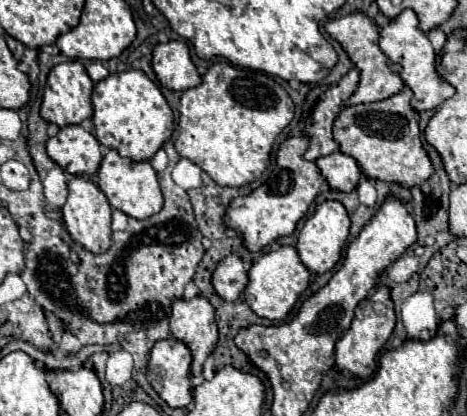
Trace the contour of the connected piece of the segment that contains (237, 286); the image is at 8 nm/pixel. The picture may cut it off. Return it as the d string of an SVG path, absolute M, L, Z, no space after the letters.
M228 255L226 259L222 259L212 273L212 287L224 301L240 299L246 283L248 275L238 255Z

